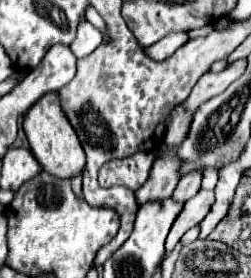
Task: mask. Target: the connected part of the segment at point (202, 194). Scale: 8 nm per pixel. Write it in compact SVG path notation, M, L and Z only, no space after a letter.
M202 189L202 191L198 191L198 195L194 195L190 201L186 201L180 217L174 221L174 225L166 237L166 257L174 249L174 245L180 241L180 237L190 227L194 227L196 223L200 223L206 217L212 203L214 203L214 191L212 189Z

